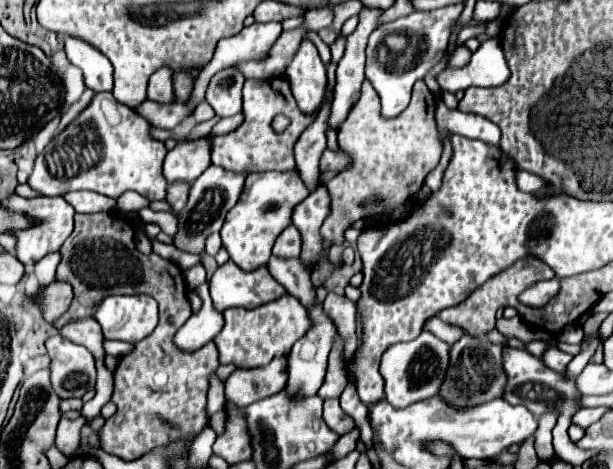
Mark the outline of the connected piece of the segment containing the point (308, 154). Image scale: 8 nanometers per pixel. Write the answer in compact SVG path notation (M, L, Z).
M331 102L324 104L315 124L311 124L297 140L294 148L295 161L301 180L313 192L319 184L319 158L327 148L327 120L331 111Z

